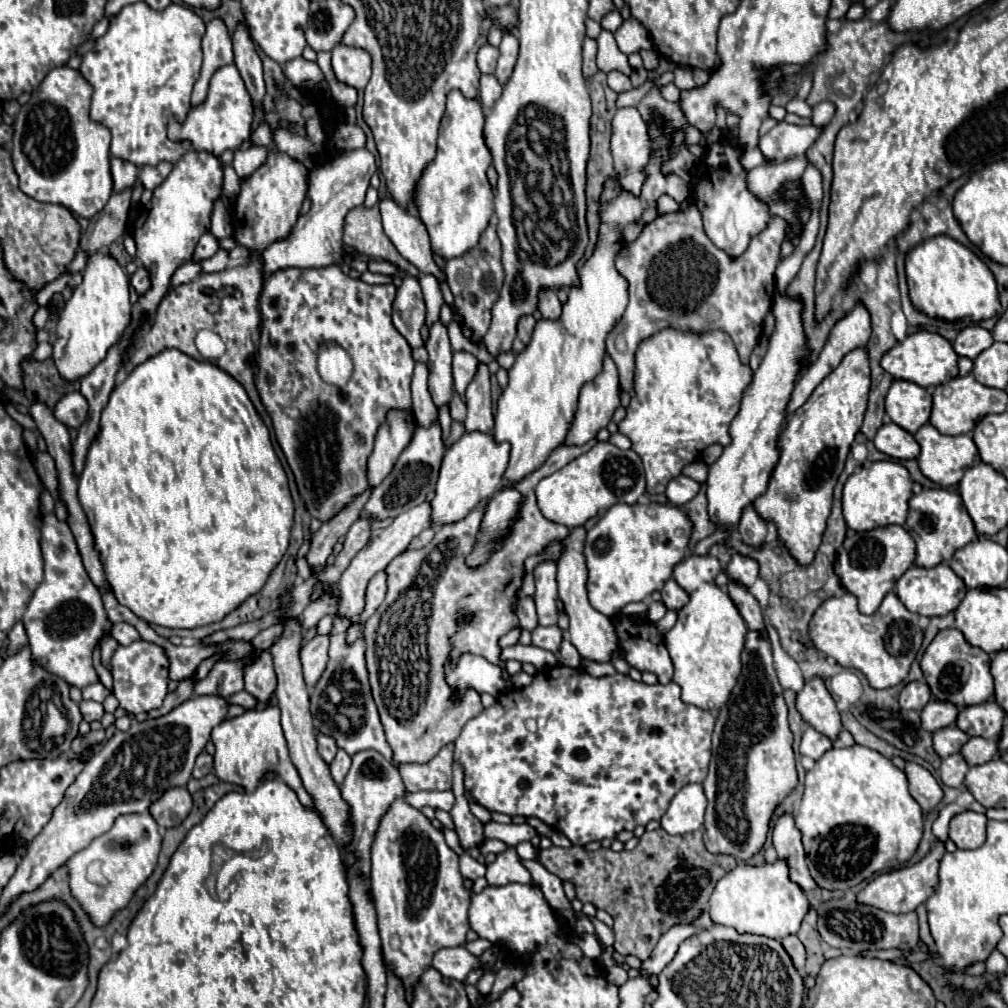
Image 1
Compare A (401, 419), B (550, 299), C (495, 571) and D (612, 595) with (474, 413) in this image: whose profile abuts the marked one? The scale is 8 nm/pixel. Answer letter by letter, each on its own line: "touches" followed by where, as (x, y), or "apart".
A: apart
B: apart
C: apart
D: apart

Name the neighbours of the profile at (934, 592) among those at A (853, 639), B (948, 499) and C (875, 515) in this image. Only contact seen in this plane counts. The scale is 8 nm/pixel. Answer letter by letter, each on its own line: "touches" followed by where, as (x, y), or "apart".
A: touches (905, 605)
B: touches (933, 566)
C: apart

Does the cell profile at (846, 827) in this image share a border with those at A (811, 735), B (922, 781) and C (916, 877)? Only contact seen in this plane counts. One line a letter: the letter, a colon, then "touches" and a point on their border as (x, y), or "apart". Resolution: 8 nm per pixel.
A: touches (823, 754)
B: touches (911, 794)
C: touches (887, 869)

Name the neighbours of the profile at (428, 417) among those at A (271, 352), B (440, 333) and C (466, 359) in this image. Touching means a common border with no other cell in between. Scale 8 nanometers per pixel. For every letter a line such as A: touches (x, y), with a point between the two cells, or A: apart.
A: touches (410, 388)
B: touches (429, 388)
C: apart

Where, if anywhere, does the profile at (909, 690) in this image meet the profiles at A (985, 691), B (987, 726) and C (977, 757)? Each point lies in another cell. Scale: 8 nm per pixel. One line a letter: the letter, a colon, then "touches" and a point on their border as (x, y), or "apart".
A: touches (929, 688)
B: apart
C: apart

